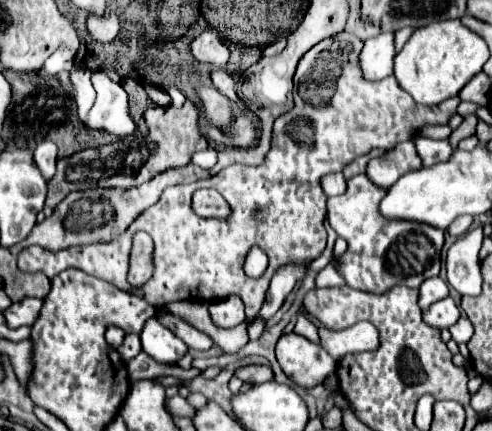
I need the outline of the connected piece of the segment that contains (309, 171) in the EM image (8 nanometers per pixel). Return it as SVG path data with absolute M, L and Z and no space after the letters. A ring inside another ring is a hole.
M339 32L303 54L293 76L295 106L275 120L271 150L261 166L233 164L205 180L171 186L157 204L139 214L115 240L71 246L59 252L29 246L19 254L19 268L23 272L41 270L47 278L67 270L67 266L79 268L125 292L143 292L139 296L155 308L185 298L213 302L235 294L245 304L245 316L255 318L265 300L273 272L283 264L309 264L319 258L325 248L327 232L323 222L327 214L327 196L321 190L319 178L329 172L341 172L349 160L371 148L391 150L399 142L411 140L423 126L447 124L457 110L459 98L449 98L441 102L441 106L421 106L413 102L413 98L397 86L393 76L377 82L363 80L357 66L361 46L363 42L357 36ZM199 188L215 188L221 192L233 214L225 222L193 216L191 196ZM135 230L145 230L155 244L153 276L141 288L127 284L127 254ZM253 246L261 248L269 258L269 266L261 278L249 278L243 270L245 258Z

